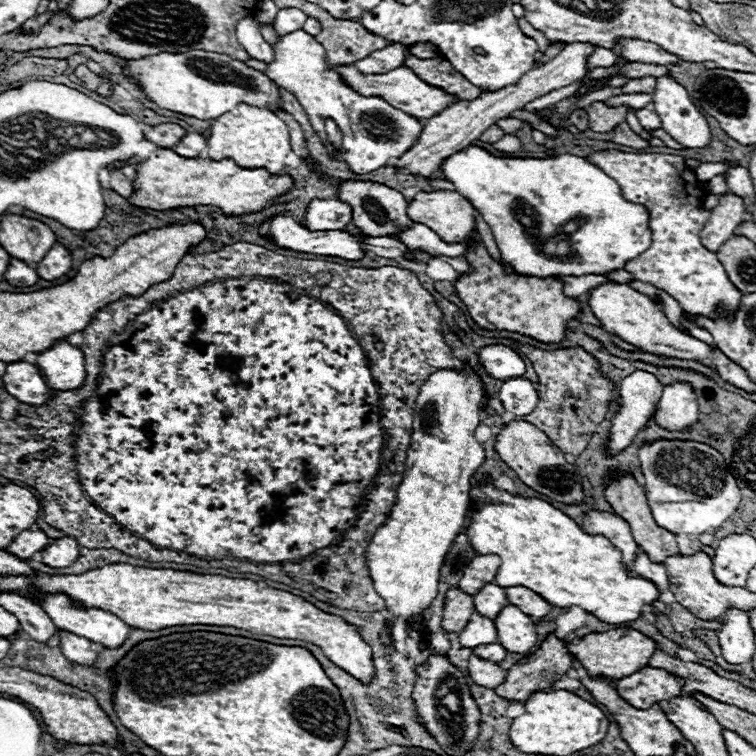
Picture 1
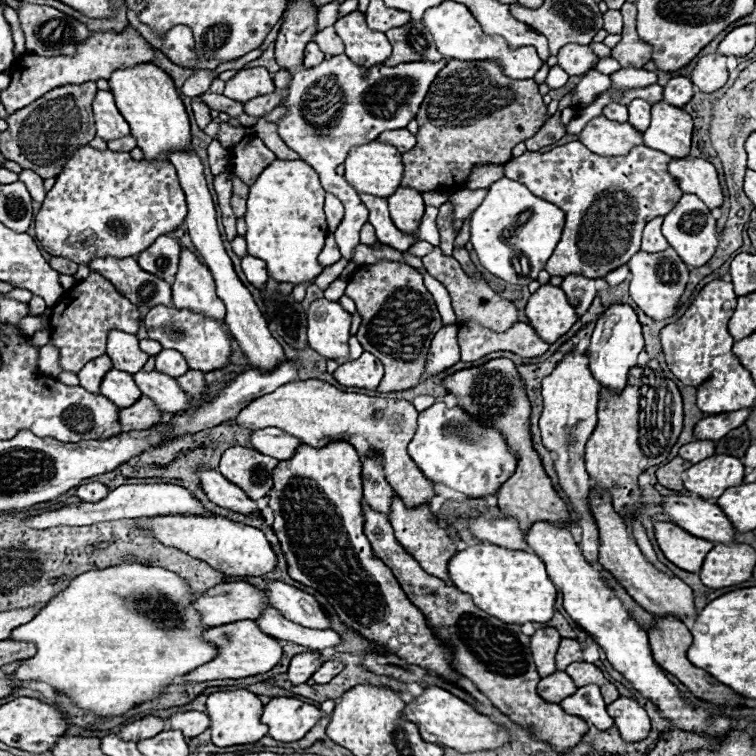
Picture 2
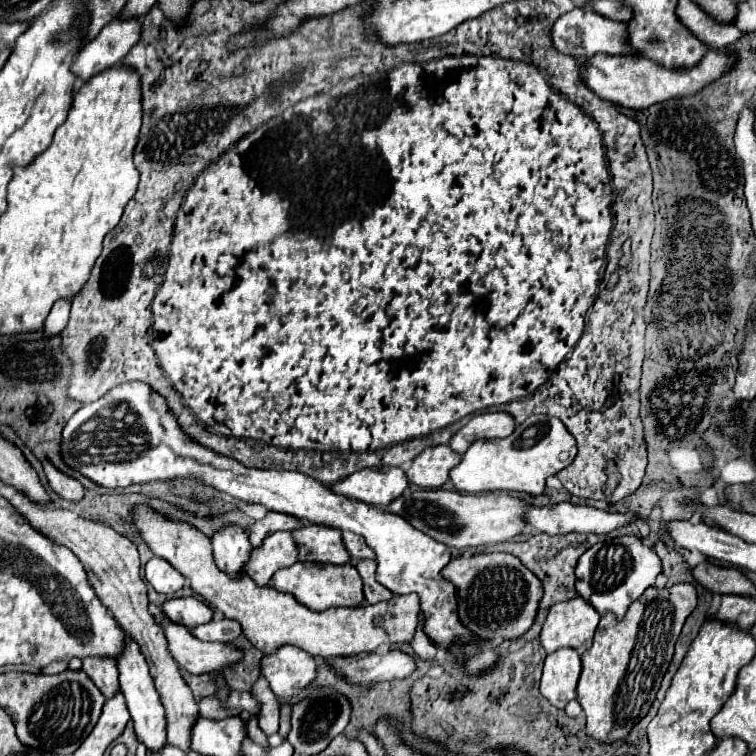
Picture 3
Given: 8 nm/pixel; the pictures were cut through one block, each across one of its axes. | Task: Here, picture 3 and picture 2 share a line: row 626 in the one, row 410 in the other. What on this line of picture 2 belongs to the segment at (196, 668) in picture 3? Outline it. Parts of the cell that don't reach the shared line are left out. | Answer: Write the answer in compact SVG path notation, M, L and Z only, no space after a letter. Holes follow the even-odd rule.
M140 370L138 374L134 374L134 380L138 388L142 390L142 394L152 398L162 412L180 414L188 408L190 394L186 394L174 378L168 378L166 374L156 372L156 370L152 372Z

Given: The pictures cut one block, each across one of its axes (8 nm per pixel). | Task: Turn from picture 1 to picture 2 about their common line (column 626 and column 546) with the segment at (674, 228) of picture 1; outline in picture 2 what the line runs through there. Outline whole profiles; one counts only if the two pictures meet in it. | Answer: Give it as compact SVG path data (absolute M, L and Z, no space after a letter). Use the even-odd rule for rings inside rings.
M568 142L550 152L524 152L520 158L512 158L504 164L504 176L516 182L524 182L536 196L548 198L548 202L560 206L566 216L562 240L556 246L552 258L548 258L544 270L550 276L582 274L586 278L604 278L614 268L622 266L640 250L640 238L646 222L668 214L680 198L680 190L668 174L668 162L672 158L646 146L634 146L626 156L596 156L580 142Z

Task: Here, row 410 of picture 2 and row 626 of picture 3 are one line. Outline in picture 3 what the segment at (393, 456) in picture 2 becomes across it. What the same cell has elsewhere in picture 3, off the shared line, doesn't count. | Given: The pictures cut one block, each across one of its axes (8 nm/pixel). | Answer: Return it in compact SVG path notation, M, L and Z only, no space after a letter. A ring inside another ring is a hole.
M148 506L136 510L136 528L140 528L142 540L150 550L170 562L180 574L186 576L192 590L206 598L224 618L236 620L242 626L242 634L258 648L262 654L274 654L278 648L290 644L310 656L356 656L376 652L384 644L412 642L416 626L420 600L416 594L394 596L388 602L358 606L358 608L330 608L324 612L308 610L298 604L290 594L282 594L270 586L256 586L246 574L230 578L224 576L214 564L210 540L186 522L172 522L164 516L152 512Z

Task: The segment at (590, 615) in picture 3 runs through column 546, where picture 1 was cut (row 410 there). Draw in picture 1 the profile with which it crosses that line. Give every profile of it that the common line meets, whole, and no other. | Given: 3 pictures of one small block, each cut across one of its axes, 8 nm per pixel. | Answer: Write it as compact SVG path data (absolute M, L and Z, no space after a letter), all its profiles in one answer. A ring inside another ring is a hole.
M636 370L632 372L630 376L626 376L620 384L620 400L618 400L618 412L614 414L612 418L612 426L610 426L610 440L608 440L608 446L606 446L606 454L608 456L616 456L618 452L622 452L624 448L628 448L636 434L646 428L646 422L656 406L656 402L660 400L660 394L662 394L662 384L660 380L650 374L650 372L644 372L644 370Z

